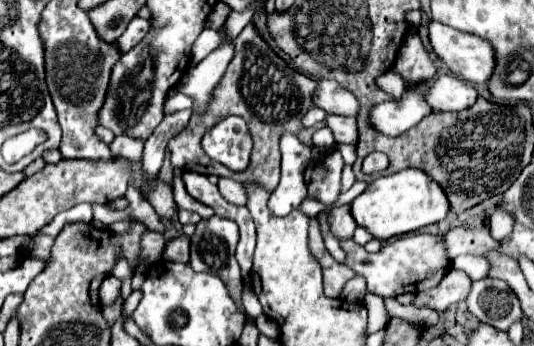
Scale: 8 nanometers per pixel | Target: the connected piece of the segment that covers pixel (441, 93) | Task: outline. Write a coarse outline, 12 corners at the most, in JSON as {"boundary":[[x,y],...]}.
{"boundary":[[446,74],[426,94],[434,112],[460,112],[478,100],[472,84]]}

